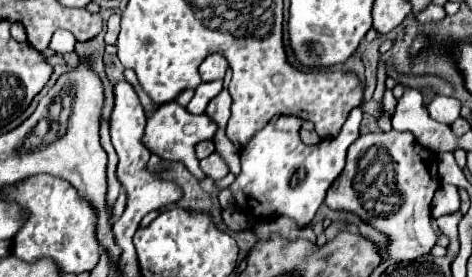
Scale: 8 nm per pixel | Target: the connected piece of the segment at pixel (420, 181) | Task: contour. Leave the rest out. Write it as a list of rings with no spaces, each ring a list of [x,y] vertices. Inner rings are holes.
[[[391,129],[387,133],[361,135],[357,141],[351,143],[351,147],[347,151],[347,165],[345,165],[343,173],[335,179],[335,183],[329,187],[325,203],[329,209],[355,213],[359,219],[363,219],[373,229],[383,233],[387,237],[385,251],[387,251],[389,259],[411,261],[411,259],[417,259],[417,257],[429,253],[429,249],[435,245],[435,233],[431,229],[431,201],[433,201],[433,195],[437,189],[439,189],[437,155],[431,153],[431,149],[417,143],[417,139],[411,137],[409,133]],[[383,169],[385,169],[385,175],[389,175],[389,195],[381,193],[381,197],[365,197],[365,193],[369,193],[369,189],[373,187],[373,181],[377,177],[381,177]]]

